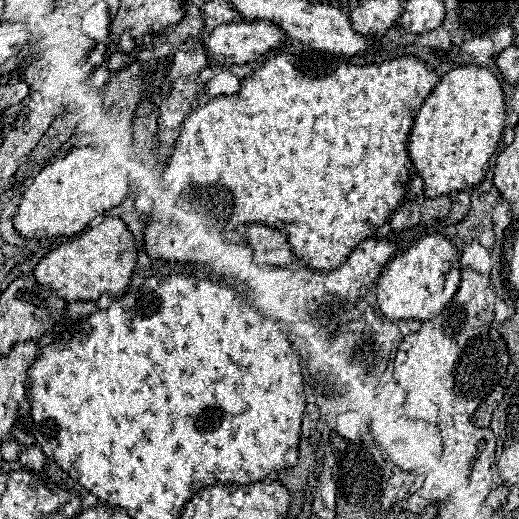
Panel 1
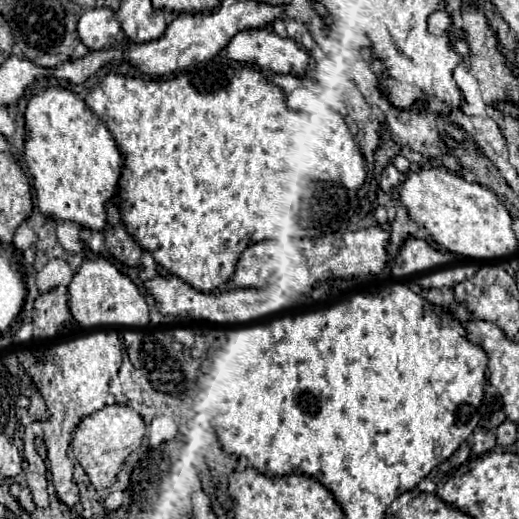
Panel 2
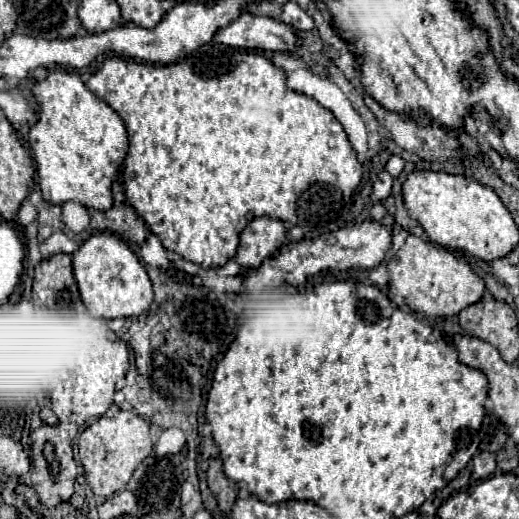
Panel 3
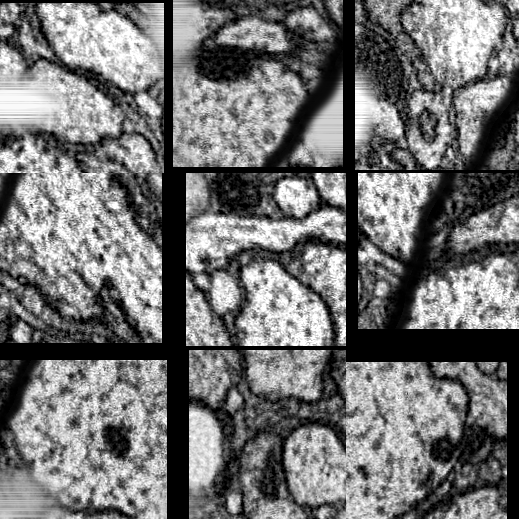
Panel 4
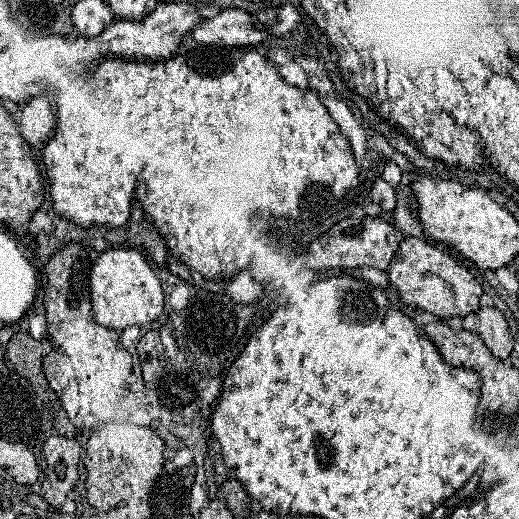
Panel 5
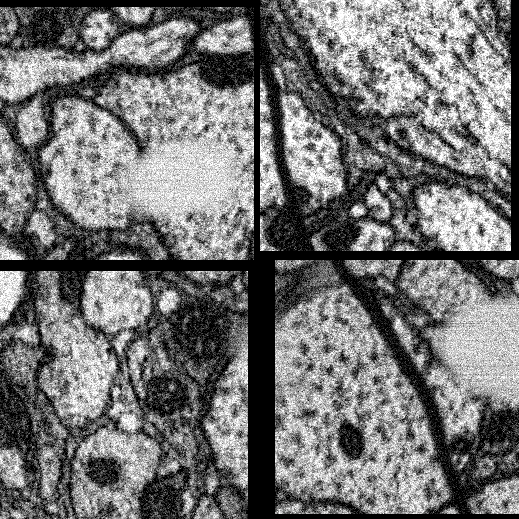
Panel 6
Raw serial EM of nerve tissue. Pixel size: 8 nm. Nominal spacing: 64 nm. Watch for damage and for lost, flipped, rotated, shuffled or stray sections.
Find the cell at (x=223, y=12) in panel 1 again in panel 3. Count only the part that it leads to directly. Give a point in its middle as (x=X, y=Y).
(x=291, y=13)

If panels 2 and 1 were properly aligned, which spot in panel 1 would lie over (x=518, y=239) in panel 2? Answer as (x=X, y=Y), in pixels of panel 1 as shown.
(x=3, y=225)

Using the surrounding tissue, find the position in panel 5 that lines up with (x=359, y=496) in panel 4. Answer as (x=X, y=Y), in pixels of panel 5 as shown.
(x=387, y=491)

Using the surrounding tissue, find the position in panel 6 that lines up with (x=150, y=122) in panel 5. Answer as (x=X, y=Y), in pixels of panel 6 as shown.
(x=163, y=129)

